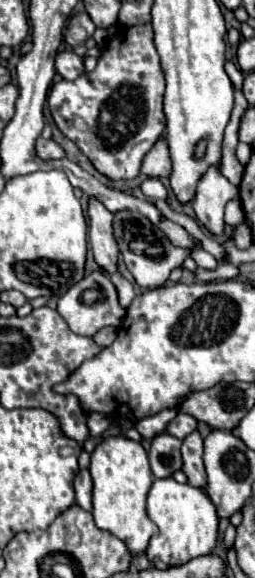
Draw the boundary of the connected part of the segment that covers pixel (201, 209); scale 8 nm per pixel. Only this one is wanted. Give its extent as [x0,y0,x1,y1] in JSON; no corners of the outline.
[193,167,239,235]

